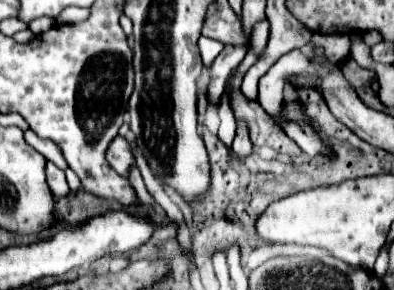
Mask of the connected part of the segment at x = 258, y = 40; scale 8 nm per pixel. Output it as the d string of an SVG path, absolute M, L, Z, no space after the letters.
M264 19L262 23L254 23L254 31L250 33L250 37L252 37L252 47L250 47L248 55L244 57L244 61L240 63L238 75L234 75L234 83L232 83L234 87L240 87L246 69L250 69L250 67L256 63L258 55L264 51L266 43L268 43L268 33L270 33L270 23L266 23L266 19Z

